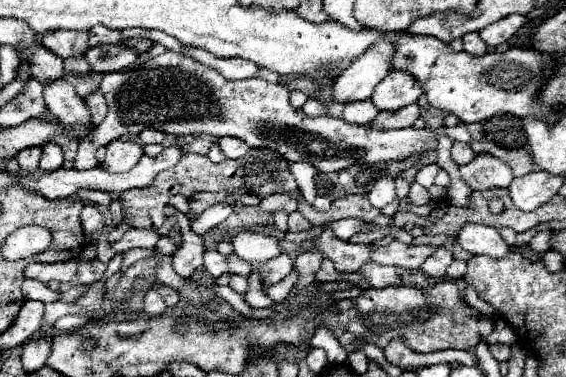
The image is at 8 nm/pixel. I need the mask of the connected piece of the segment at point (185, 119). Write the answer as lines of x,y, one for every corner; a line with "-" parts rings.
164,51
158,57
146,59
144,63
132,67
126,73
106,73
104,75
104,97
108,101
106,119
94,127
94,131
80,141
80,147
74,157
74,169
94,169
98,165
94,153
98,147
108,145
122,135
138,135
144,129
158,129
170,135
212,135
212,137
238,137
250,147
268,147
278,151
288,161
306,161
312,163
318,171
342,171
346,167
366,163
374,165
380,161
406,159
414,153
436,149
436,133
416,131
416,129
396,129
396,131
378,131
368,125
354,127
342,119
334,117
308,117
302,111
296,111
288,101
290,91
276,83
264,79
246,79
246,81
226,81
216,69
210,69
182,53

